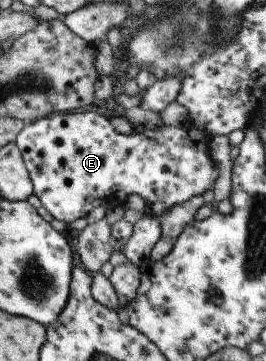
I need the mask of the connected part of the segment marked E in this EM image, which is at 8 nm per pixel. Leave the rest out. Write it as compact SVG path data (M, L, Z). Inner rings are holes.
M79 110L70 114L53 114L50 118L28 123L17 137L16 143L20 146L25 164L32 175L34 194L55 219L68 224L91 212L89 206L97 204L103 208L105 198L111 192L121 192L123 198L129 194L137 194L143 198L145 206L151 209L152 214L143 214L142 219L132 225L132 233L122 250L127 261L137 266L144 258L147 259L151 248L159 240L161 229L156 216L170 206L201 195L205 190L213 190L219 171L208 155L208 137L206 131L191 124L177 128L161 125L153 133L145 131L138 134L133 132L129 136L121 135L113 129L107 117Z

